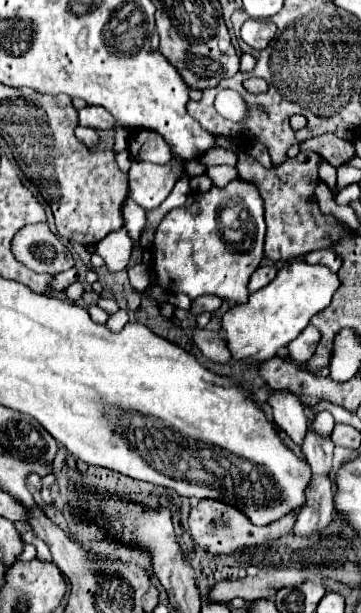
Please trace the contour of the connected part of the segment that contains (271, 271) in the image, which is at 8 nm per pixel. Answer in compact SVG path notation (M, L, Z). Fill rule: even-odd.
M262 265L262 267L258 267L258 269L254 271L254 275L250 277L248 291L254 293L254 291L266 287L274 277L276 277L276 267L274 267L274 265Z

